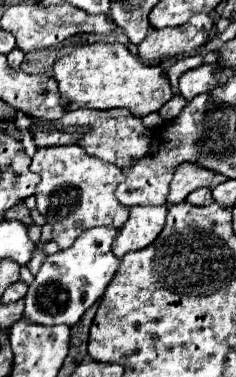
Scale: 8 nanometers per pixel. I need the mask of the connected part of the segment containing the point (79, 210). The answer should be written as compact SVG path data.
M78 144L36 150L30 170L42 178L34 194L36 208L52 226L52 240L60 250L70 248L74 240L88 228L120 228L124 220L128 220L128 208L114 198L114 190L122 180L122 170L114 164L98 160L96 156L90 156Z

